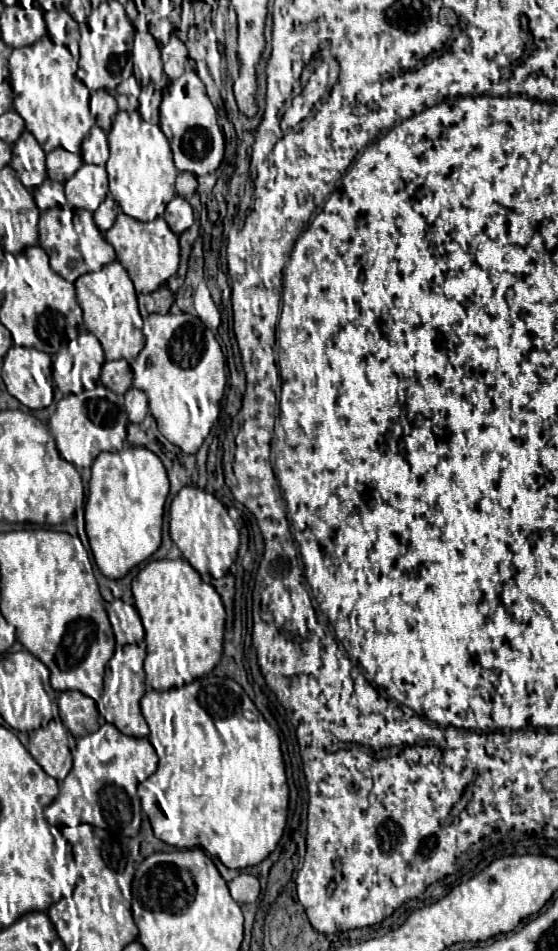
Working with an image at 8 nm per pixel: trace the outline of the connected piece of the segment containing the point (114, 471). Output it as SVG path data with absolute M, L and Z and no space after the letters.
M129 446L121 452L103 452L93 462L89 480L89 496L85 504L85 528L93 558L107 578L123 578L133 566L147 560L161 546L161 522L165 500L169 494L169 480L161 460L147 448Z

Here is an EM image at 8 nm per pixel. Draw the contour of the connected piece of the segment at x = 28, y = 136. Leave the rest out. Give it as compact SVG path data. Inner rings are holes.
M23 132L13 146L11 168L19 174L25 188L37 188L45 180L45 152L31 132Z

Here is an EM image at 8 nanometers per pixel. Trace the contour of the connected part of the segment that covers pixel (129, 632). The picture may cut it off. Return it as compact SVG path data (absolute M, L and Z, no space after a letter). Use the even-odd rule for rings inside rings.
M123 600L111 602L109 616L111 616L111 622L113 622L116 645L125 646L125 644L143 642L145 632L143 632L143 626L141 626L141 618L131 604L125 604Z

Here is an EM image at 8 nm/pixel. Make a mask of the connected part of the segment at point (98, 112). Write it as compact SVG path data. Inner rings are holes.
M97 90L97 92L91 92L89 104L91 104L91 114L97 120L97 126L103 132L109 132L111 130L111 122L115 120L115 114L119 112L115 98L105 90Z

